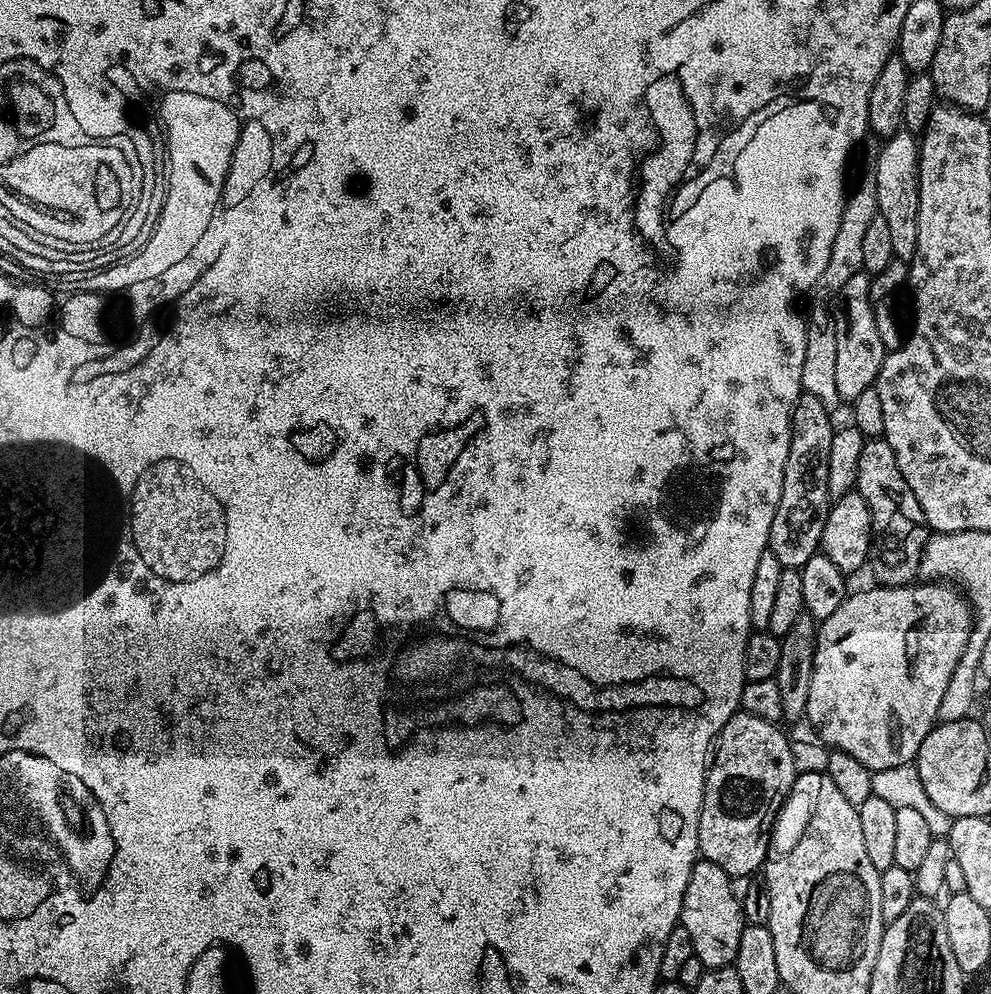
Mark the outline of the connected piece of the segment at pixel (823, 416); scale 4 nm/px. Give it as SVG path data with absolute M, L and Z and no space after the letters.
M801 391L792 411L792 437L790 438L790 454L786 458L784 477L782 478L782 498L778 502L778 510L774 514L774 522L770 522L770 538L768 551L778 558L782 567L799 570L810 558L820 552L822 530L826 526L826 518L830 501L828 498L828 471L830 470L830 442L834 431L833 417L814 398L814 394Z

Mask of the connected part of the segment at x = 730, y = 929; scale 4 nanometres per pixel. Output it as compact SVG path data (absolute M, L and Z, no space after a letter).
M700 858L692 867L690 882L686 886L679 927L690 933L690 942L694 942L694 956L704 963L705 969L726 968L736 963L738 942L742 939L746 921L740 901L731 897L731 880L732 877L726 875L722 866L714 866L714 862Z

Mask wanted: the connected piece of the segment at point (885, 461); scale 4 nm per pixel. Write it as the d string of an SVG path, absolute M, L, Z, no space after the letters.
M883 438L865 439L862 454L858 458L855 491L860 492L862 498L866 498L866 506L870 506L871 555L874 557L870 568L876 571L880 579L877 581L884 586L913 583L920 571L920 560L930 529L922 514L922 506L918 506L918 498L914 498L914 490L906 486L906 478L902 478L902 470L898 470L896 452L890 450Z

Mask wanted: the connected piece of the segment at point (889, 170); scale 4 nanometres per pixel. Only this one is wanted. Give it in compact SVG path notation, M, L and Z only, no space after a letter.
M908 130L895 132L883 141L876 156L876 207L890 229L894 257L911 261L918 242L918 202L920 201L920 145Z

